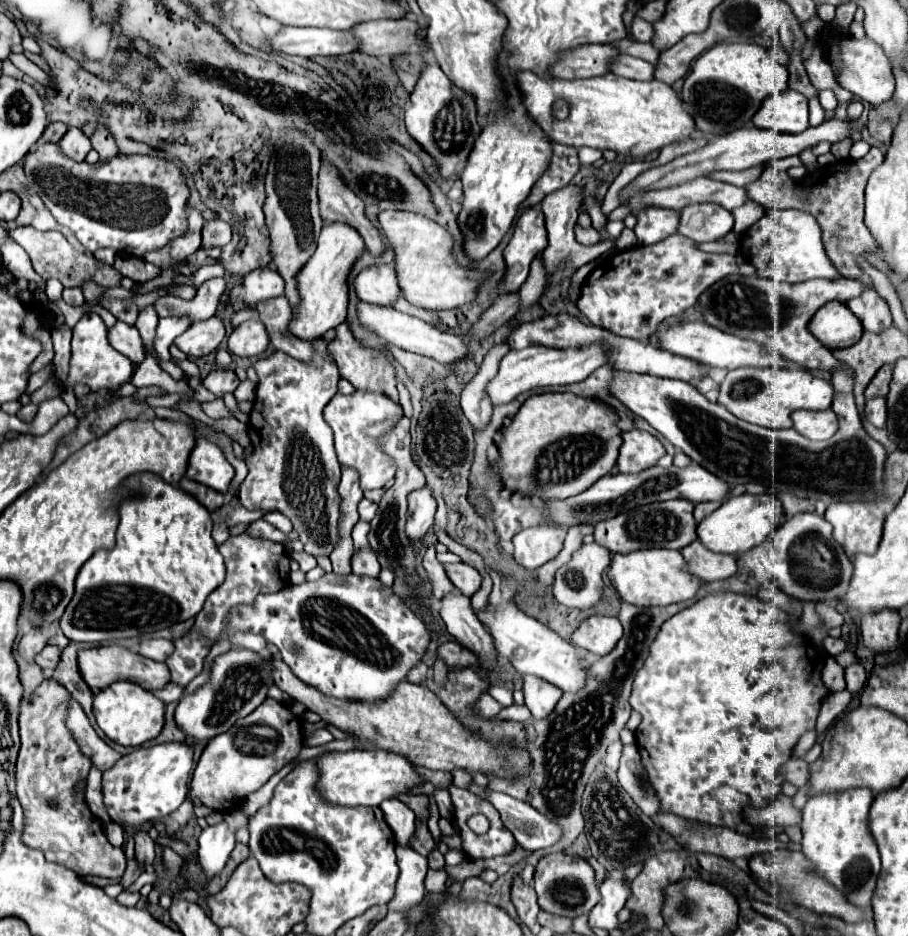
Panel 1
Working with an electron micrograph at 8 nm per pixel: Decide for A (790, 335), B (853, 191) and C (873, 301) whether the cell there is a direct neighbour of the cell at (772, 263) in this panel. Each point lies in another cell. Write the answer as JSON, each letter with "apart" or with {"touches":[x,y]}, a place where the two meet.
{"A":{"touches":[817,277]},"B":{"touches":[820,228]},"C":"apart"}

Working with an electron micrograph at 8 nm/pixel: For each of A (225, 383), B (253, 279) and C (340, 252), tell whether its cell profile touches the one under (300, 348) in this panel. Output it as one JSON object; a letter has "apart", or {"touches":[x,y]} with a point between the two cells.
{"A":"apart","B":{"touches":[267,300]},"C":{"touches":[291,332]}}

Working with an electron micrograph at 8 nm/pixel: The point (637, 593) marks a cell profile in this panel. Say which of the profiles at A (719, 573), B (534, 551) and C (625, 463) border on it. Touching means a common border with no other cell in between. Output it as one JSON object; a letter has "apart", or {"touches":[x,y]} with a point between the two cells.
{"A":{"touches":[687,570]},"B":"apart","C":"apart"}

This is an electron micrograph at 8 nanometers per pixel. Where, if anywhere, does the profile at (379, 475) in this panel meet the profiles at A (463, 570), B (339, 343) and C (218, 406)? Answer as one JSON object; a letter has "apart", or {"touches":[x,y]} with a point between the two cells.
{"A":"apart","B":{"touches":[377,391]},"C":"apart"}

